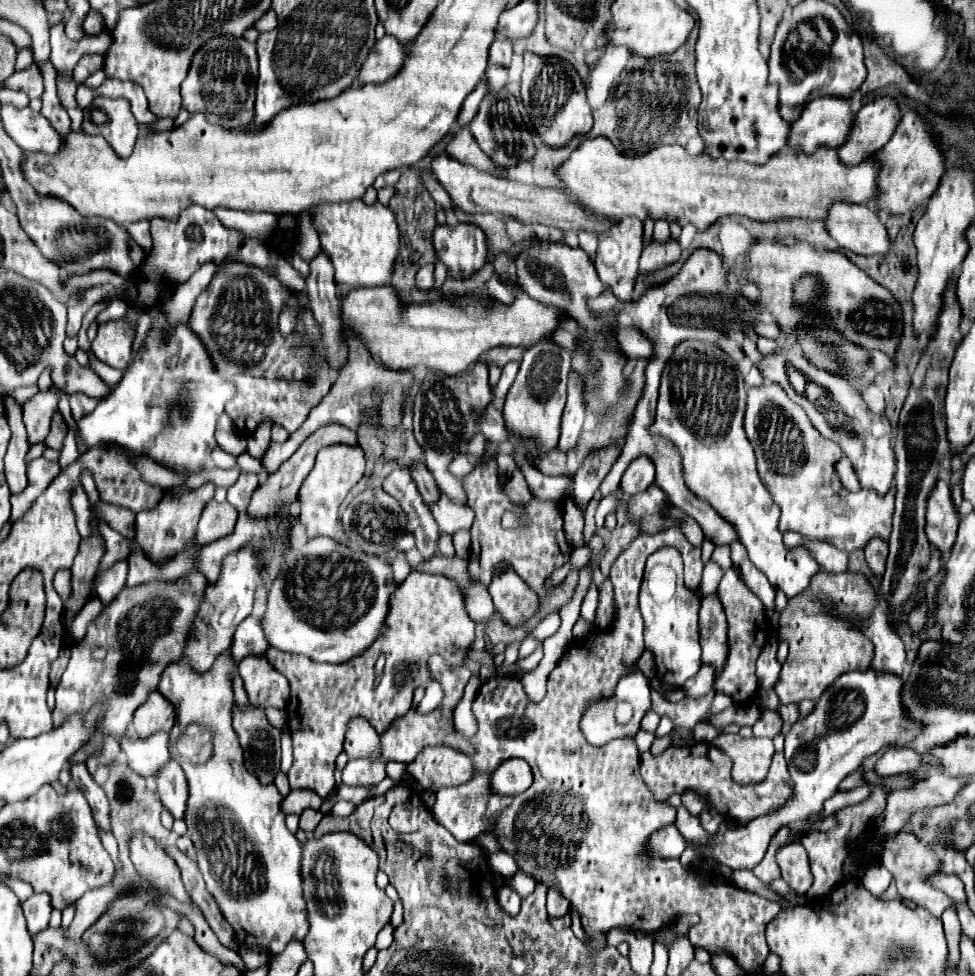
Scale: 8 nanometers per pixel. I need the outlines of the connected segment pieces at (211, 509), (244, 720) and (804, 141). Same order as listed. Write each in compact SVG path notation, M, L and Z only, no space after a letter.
M209 500L203 508L197 532L195 532L193 540L185 546L185 550L193 548L193 546L205 546L223 536L233 534L235 522L237 522L237 510L229 502L217 504L215 500Z
M233 704L233 728L245 752L247 768L263 782L273 782L279 772L281 732L267 722L265 710L253 704Z
M829 98L809 100L805 104L801 116L795 122L791 122L787 146L791 146L797 152L803 152L807 156L815 154L817 148L821 148L821 146L837 148L837 144L841 144L841 140L845 140L845 136L849 134L849 124L853 124L853 114L849 112L849 104L851 104L851 100L829 100Z

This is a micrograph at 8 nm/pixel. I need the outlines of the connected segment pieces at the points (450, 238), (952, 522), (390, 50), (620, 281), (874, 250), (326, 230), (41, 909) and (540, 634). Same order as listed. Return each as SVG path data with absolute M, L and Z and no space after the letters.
M459 222L455 226L437 226L433 230L433 248L455 280L469 278L491 262L485 232L477 224Z
M937 480L933 492L927 498L925 514L925 534L927 540L943 554L949 554L957 536L959 514L951 502L949 486L943 480Z
M383 36L381 40L377 40L371 46L369 56L359 70L357 84L359 86L381 84L381 82L393 78L399 72L401 62L405 60L405 50L409 46L411 44L407 44L407 46L397 44L397 40L393 40L391 36Z
M625 218L619 224L615 224L613 228L609 228L609 232L603 232L599 236L599 250L597 250L597 258L595 258L595 270L599 274L599 280L621 302L631 300L633 286L635 286L637 274L639 274L637 264L639 264L641 250L643 250L643 222L639 222L635 218Z
M833 204L825 228L843 250L863 256L887 254L889 250L885 226L865 204Z
M349 200L341 204L317 204L309 214L319 234L321 250L333 262L339 296L345 296L353 288L381 286L391 278L393 262L399 254L399 230L393 212L387 206L381 202L367 206L361 200Z
M33 894L29 900L23 902L23 908L25 908L25 920L27 920L29 934L37 934L47 928L49 916L53 910L49 904L49 896Z
M555 610L555 612L547 614L547 616L529 632L529 636L537 638L537 640L545 640L545 638L553 636L553 634L559 630L559 626L561 626L561 616L559 616L559 612Z

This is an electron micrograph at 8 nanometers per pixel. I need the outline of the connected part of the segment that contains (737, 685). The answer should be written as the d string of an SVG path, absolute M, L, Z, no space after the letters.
M729 568L723 574L723 580L719 584L719 596L725 608L725 614L729 616L729 630L727 630L727 642L729 642L729 654L727 660L721 668L721 672L715 678L715 692L723 692L725 696L733 698L735 704L747 704L749 700L753 700L757 696L757 676L755 676L755 660L763 648L759 638L767 636L767 618L763 612L763 604L761 600L757 600L757 596L753 596L753 592L749 592L749 588L745 588L745 582L741 580L741 576L737 576L735 568Z

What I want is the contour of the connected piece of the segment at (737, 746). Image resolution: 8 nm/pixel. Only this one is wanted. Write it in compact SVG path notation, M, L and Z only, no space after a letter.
M721 734L713 746L723 750L733 760L733 780L739 784L759 782L767 776L775 754L769 738L742 738L739 734Z

